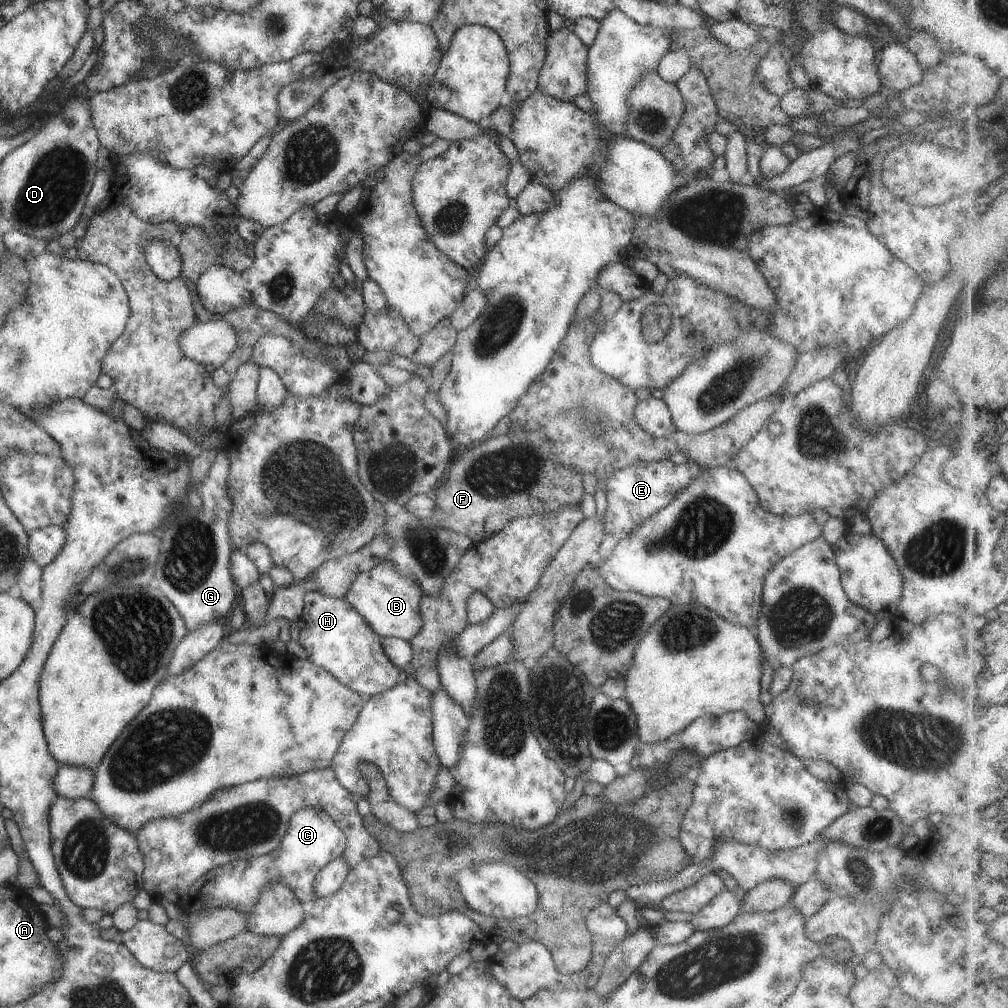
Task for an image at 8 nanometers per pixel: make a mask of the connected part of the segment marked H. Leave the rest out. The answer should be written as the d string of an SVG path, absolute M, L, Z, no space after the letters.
M307 591L302 611L293 621L299 628L296 642L303 648L305 659L363 698L378 695L401 680L400 671L383 652L382 637L367 626L345 597L331 598L319 591Z

